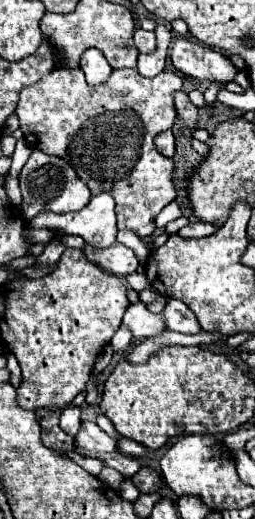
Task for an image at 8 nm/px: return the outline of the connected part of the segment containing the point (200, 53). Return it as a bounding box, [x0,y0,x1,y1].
[171,38,239,84]

